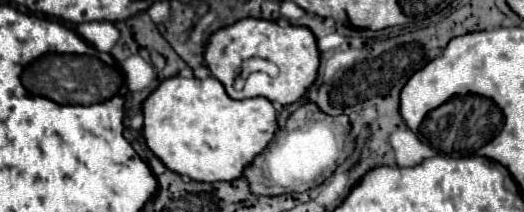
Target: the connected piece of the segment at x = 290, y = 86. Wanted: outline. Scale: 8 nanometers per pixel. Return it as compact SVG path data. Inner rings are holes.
M241 19L233 25L219 29L209 37L209 45L205 45L205 65L211 71L211 75L225 87L227 95L231 99L247 99L247 97L265 97L271 103L289 105L295 103L307 87L315 81L317 67L319 67L319 51L313 33L307 27L295 27L295 25L281 25L277 21L265 21L265 19ZM249 57L263 57L273 61L279 67L279 75L275 79L271 77L253 77L253 87L247 91L235 91L233 89L233 77L239 71L241 61Z

